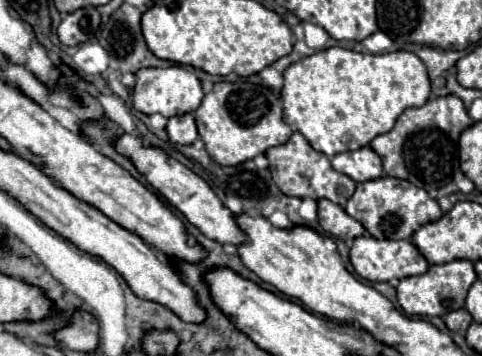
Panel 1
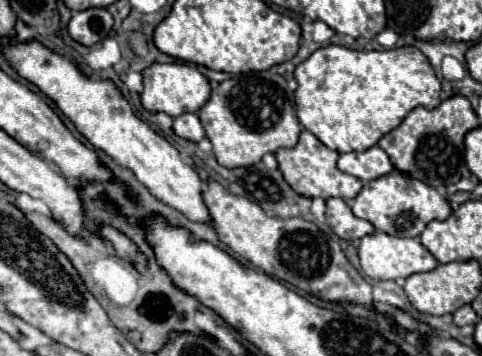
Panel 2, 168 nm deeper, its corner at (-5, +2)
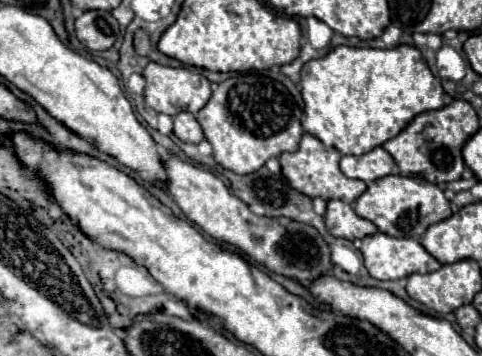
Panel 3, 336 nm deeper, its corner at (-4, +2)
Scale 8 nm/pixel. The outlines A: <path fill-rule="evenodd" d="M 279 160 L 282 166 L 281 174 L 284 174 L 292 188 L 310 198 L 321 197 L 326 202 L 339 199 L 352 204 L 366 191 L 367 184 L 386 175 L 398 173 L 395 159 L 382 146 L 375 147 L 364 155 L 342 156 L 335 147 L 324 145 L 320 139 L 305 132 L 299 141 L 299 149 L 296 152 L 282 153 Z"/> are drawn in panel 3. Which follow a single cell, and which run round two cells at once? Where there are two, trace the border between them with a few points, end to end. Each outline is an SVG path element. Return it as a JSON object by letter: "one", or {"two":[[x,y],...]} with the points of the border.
{"A":{"two":[[343,156],[338,163],[339,168],[348,177],[359,178],[366,184]]}}

